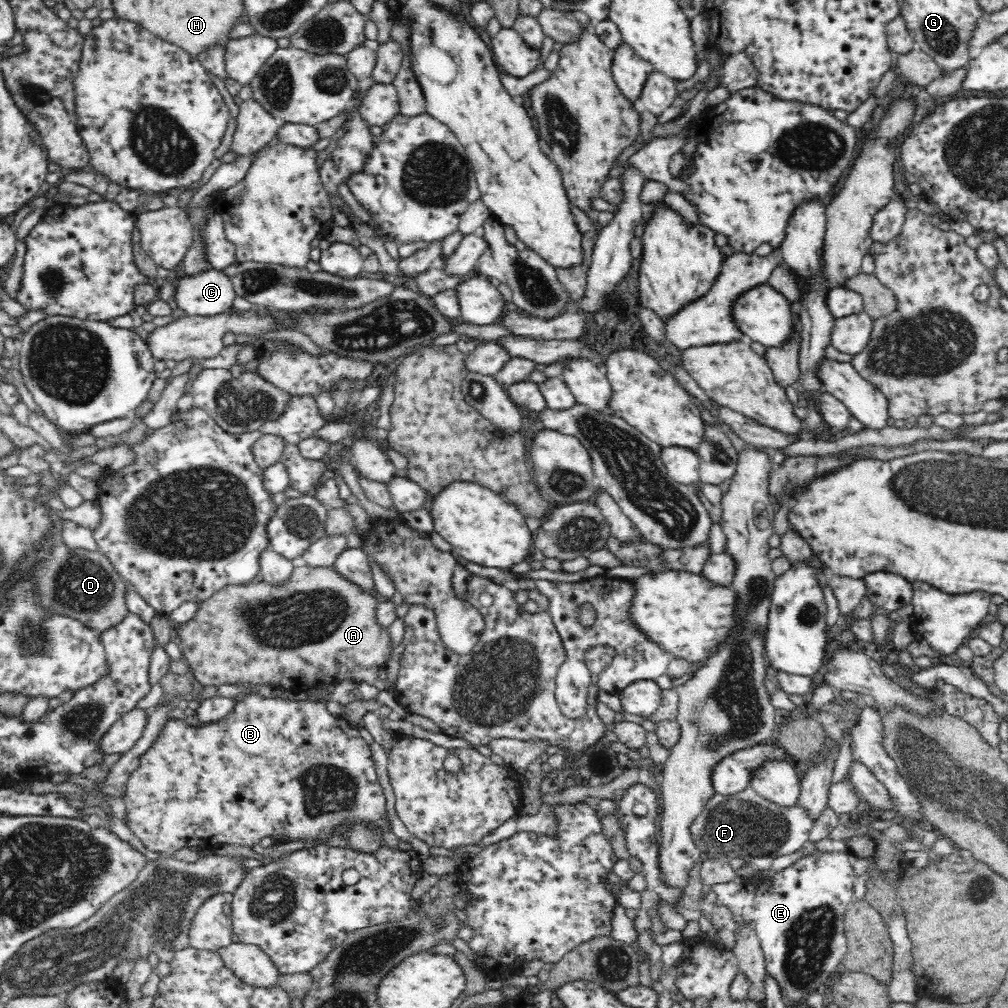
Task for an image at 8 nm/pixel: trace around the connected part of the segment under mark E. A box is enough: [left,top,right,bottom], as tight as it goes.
[710,850,857,1004]

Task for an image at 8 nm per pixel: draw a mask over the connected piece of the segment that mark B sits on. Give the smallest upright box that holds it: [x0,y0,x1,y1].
[123,694,390,856]

